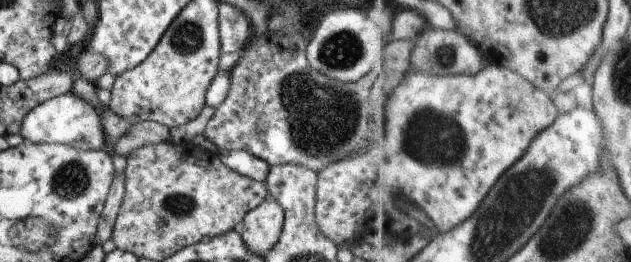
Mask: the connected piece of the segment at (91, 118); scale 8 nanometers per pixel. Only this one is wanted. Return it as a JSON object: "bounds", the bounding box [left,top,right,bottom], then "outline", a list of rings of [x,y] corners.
{"bounds":[18,92,105,151],"outline":[[[72,92],[65,93],[34,106],[23,117],[18,134],[31,143],[69,145],[82,151],[101,151],[105,135],[98,112],[91,104]]]}

